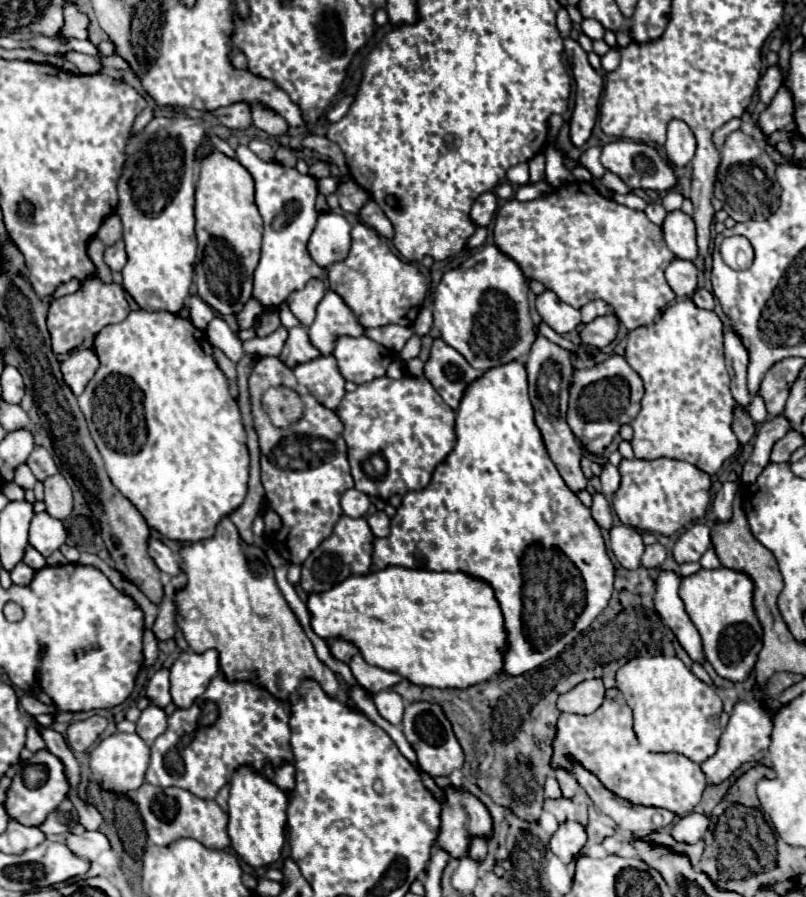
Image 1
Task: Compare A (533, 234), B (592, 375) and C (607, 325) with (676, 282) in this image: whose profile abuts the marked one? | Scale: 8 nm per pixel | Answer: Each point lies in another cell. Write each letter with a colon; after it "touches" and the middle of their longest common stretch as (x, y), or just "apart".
A: touches (667, 280)
B: apart
C: apart

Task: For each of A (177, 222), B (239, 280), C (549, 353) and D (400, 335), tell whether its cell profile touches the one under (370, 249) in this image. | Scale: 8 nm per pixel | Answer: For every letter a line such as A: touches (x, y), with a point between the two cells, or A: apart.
A: apart
B: apart
C: apart
D: touches (389, 324)

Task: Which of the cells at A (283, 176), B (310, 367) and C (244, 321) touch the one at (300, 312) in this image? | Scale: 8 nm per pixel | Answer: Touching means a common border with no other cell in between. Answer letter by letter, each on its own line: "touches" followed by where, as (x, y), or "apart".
A: touches (304, 285)
B: apart
C: apart

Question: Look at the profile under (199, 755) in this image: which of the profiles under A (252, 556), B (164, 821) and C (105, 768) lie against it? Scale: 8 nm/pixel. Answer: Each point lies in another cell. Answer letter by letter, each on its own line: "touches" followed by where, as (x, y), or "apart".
A: touches (258, 684)
B: touches (179, 787)
C: touches (148, 761)

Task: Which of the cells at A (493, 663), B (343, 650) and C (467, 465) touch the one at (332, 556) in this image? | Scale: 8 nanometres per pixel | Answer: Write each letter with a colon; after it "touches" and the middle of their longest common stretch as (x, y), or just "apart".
A: touches (339, 583)
B: apart
C: touches (371, 550)

